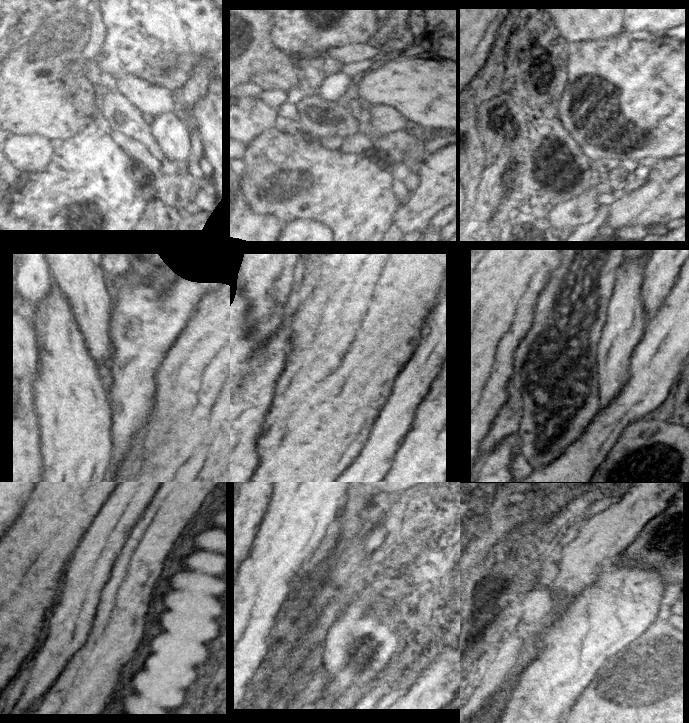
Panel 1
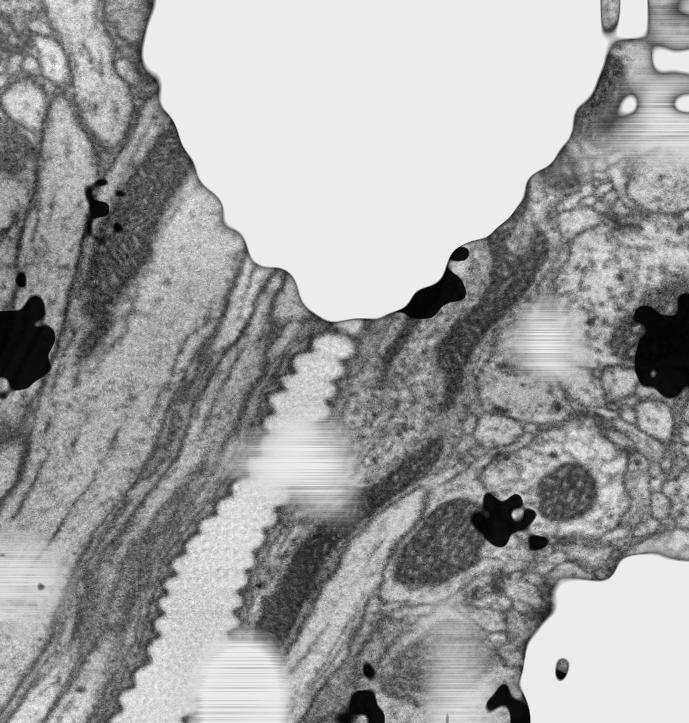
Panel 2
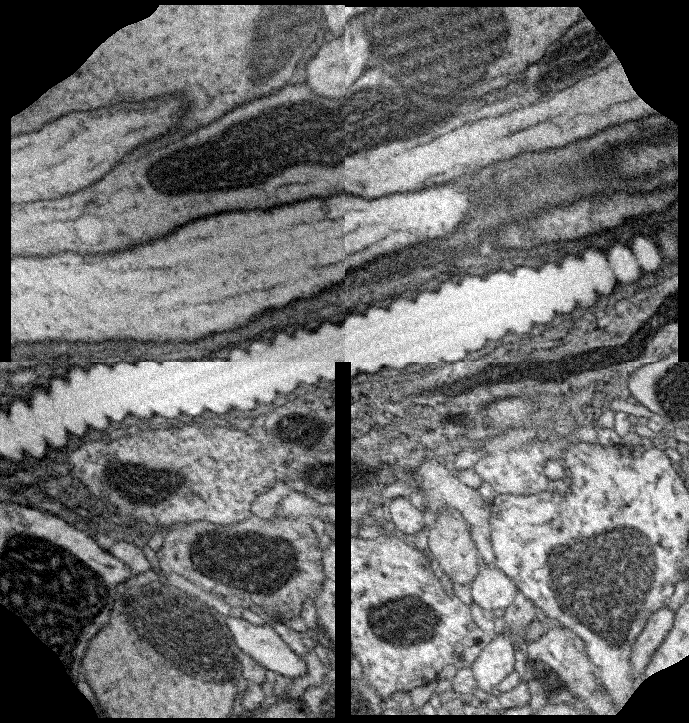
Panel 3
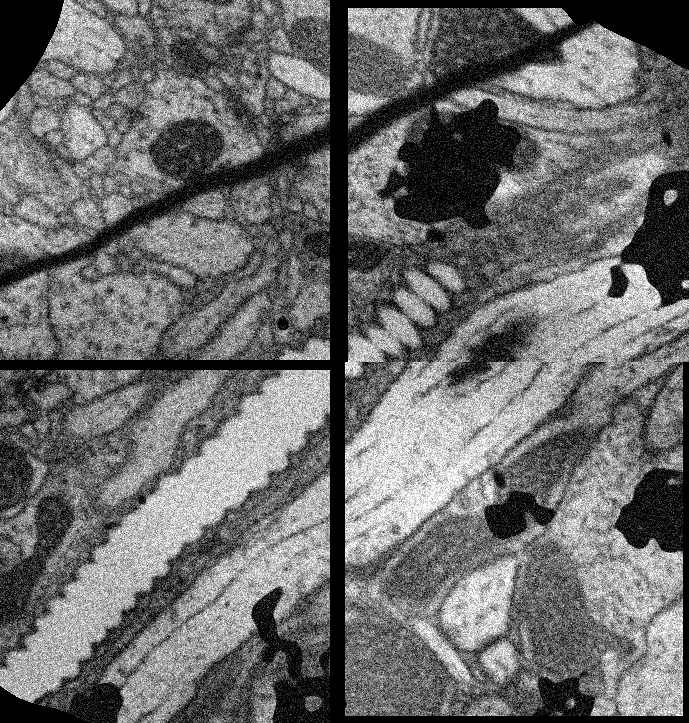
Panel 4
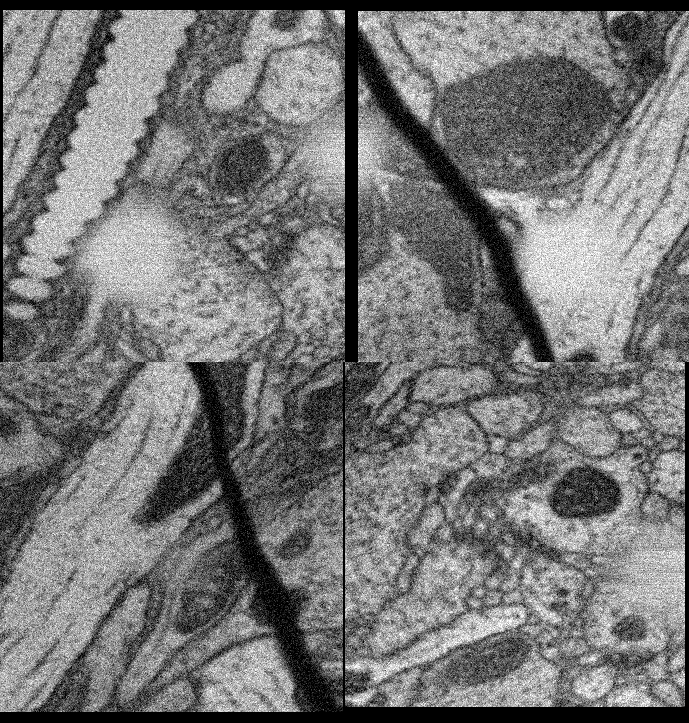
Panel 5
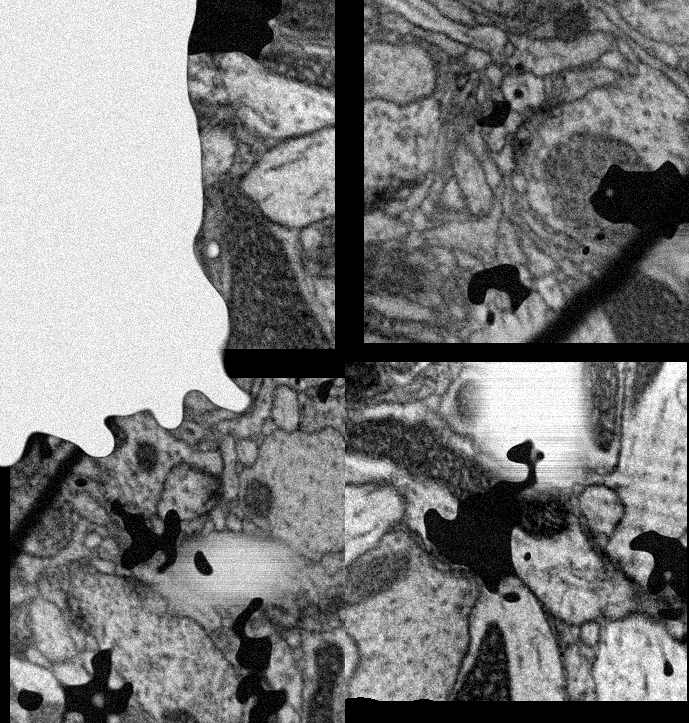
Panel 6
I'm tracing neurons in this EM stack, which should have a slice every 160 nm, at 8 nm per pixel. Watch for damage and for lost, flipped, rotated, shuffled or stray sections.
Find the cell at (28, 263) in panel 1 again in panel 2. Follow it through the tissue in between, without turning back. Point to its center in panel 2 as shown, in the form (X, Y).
(55, 65)

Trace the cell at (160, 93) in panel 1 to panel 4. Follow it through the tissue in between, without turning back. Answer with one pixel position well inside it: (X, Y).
(118, 209)

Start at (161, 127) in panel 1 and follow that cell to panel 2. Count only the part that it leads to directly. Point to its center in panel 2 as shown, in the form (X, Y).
(654, 418)

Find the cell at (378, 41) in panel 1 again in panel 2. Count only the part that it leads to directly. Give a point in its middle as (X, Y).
(636, 480)

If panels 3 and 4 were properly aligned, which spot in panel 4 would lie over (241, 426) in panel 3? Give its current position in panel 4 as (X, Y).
(394, 244)

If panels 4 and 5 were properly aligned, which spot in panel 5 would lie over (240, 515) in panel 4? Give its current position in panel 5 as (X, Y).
(17, 207)

